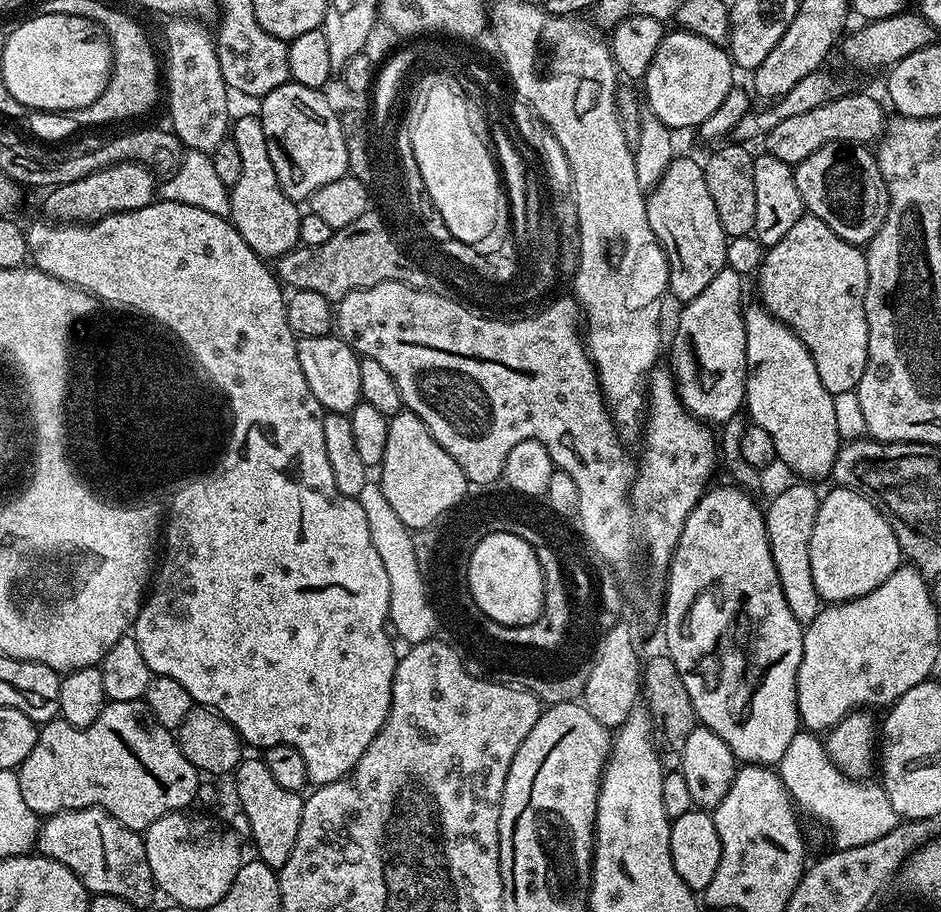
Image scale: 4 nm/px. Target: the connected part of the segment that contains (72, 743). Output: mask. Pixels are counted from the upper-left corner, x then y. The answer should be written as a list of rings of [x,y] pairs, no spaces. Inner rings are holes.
[[[143,700],[105,703],[102,714],[98,714],[98,718],[94,718],[94,722],[85,728],[70,726],[63,718],[47,721],[37,731],[34,750],[26,754],[18,771],[22,799],[37,816],[47,818],[59,812],[102,808],[119,824],[139,833],[158,822],[158,818],[167,812],[187,809],[188,803],[197,799],[202,787],[201,773],[186,762],[186,754],[182,754],[173,729],[159,724]]]

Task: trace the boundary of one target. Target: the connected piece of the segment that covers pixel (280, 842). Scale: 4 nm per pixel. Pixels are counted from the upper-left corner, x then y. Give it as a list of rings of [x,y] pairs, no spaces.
[[[245,758],[234,773],[236,796],[240,799],[239,811],[250,818],[250,843],[256,847],[255,855],[266,866],[279,870],[286,866],[298,842],[298,826],[302,826],[302,806],[305,797],[299,792],[286,790],[266,770],[263,759]]]

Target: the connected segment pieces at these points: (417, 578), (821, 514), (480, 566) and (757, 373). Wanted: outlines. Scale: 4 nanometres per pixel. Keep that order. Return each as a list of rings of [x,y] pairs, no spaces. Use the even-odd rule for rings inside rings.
[[[370,482],[362,486],[362,494],[358,499],[366,514],[366,526],[370,526],[370,538],[374,538],[374,547],[382,558],[382,566],[386,566],[386,578],[390,578],[388,619],[394,632],[396,627],[395,635],[400,635],[408,646],[433,639],[437,635],[438,614],[428,614],[434,604],[428,600],[428,588],[420,573],[422,560],[415,552],[413,533],[404,525],[402,518],[398,518],[390,502],[386,502],[386,494],[382,494],[379,483]]]
[[[839,486],[833,487],[831,490],[833,492],[827,493],[825,491],[823,493],[820,509],[818,510],[818,518],[814,518],[814,534],[810,534],[810,574],[814,574],[814,590],[818,590],[821,601],[828,604],[841,604],[847,600],[862,598],[866,594],[870,594],[870,590],[882,586],[882,582],[886,582],[886,578],[890,578],[890,574],[894,574],[894,570],[901,567],[902,553],[898,546],[898,538],[894,538],[894,530],[890,530],[890,522],[862,493]]]
[[[491,533],[474,546],[468,564],[468,586],[473,602],[508,627],[531,624],[543,610],[543,574],[536,549],[514,533]]]
[[[753,302],[752,305],[743,309],[744,325],[746,326],[746,362],[748,363],[748,379],[744,381],[744,403],[746,412],[749,412],[751,423],[762,426],[762,430],[766,430],[766,434],[770,434],[770,438],[774,438],[774,450],[776,451],[776,459],[782,465],[785,464],[792,472],[797,472],[797,477],[803,478],[808,482],[817,482],[831,473],[834,466],[834,458],[838,454],[842,438],[838,434],[838,424],[834,422],[834,397],[831,392],[826,390],[826,386],[822,386],[822,378],[818,378],[818,366],[814,366],[814,358],[810,358],[810,350],[806,350],[806,346],[798,338],[798,334],[794,334],[794,330],[790,330],[778,318],[774,318],[759,303]]]

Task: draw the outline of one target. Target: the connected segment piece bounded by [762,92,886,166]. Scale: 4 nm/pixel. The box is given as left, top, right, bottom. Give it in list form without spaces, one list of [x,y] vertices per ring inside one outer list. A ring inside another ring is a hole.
[[[852,92],[849,96],[841,94],[806,114],[797,114],[795,118],[786,118],[778,122],[774,130],[762,137],[763,151],[795,166],[801,164],[810,154],[814,154],[814,150],[822,150],[822,146],[827,144],[871,145],[879,141],[886,127],[885,105],[881,104],[864,92]]]

